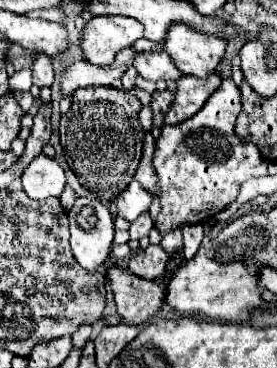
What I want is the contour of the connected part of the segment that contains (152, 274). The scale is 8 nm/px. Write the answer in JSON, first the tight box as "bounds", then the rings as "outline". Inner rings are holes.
{"bounds":[127,245,171,279],"outline":[[[149,245],[147,249],[141,249],[131,257],[127,267],[131,273],[135,273],[143,279],[157,279],[157,277],[165,275],[169,259],[171,257],[159,245]]]}

